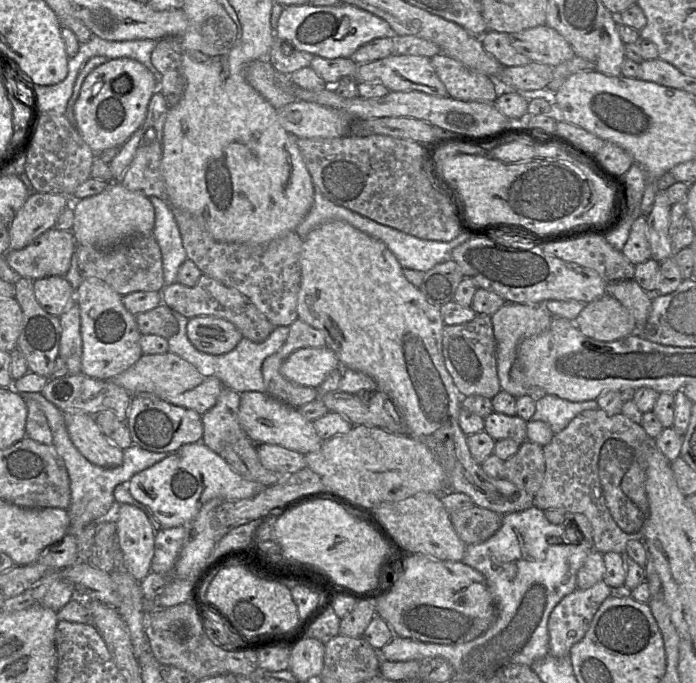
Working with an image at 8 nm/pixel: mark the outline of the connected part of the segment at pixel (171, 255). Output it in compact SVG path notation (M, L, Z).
M154 196L149 199L155 210L152 234L160 247L164 284L167 286L177 282L179 267L188 258L171 205Z

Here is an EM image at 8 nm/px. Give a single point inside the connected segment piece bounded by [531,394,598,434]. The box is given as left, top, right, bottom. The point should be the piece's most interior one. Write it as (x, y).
(557, 412)

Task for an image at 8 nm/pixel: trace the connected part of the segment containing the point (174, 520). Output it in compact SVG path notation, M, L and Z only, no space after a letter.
M202 442L185 444L155 465L135 474L127 483L131 496L146 505L162 528L172 528L189 524L197 515L203 504L211 499L223 501L240 501L256 496L266 487L254 481L249 481L236 473L228 463Z

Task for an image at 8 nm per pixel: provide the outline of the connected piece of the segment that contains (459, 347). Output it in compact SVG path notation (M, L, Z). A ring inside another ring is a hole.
M477 314L472 321L463 324L444 324L442 352L445 367L461 397L481 395L492 399L501 390L497 376L496 341L491 316Z

